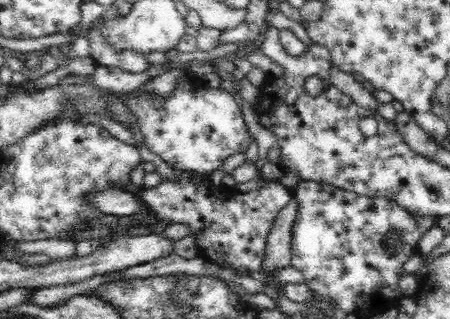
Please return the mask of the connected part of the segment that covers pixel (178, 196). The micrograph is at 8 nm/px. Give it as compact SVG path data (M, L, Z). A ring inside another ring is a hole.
M185 171L179 181L162 180L154 188L142 188L138 198L144 207L152 209L156 218L166 223L184 223L196 240L200 255L224 269L237 271L262 271L264 243L278 213L292 199L291 190L281 183L260 186L254 191L240 192L236 189L215 186L208 176L205 182L194 186Z

